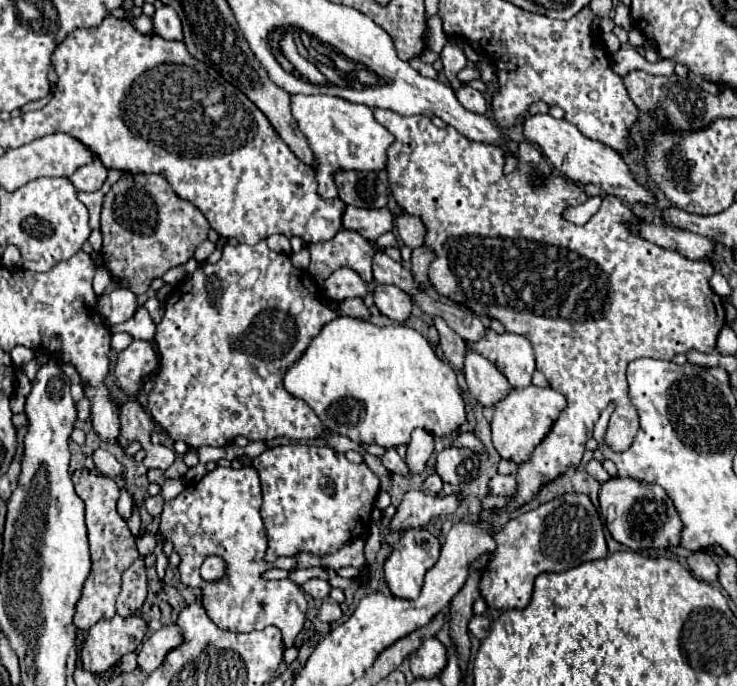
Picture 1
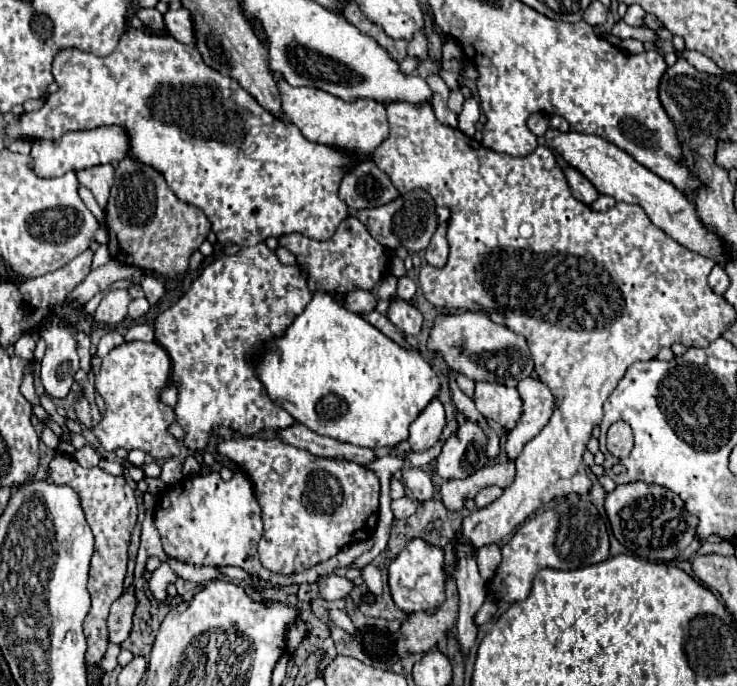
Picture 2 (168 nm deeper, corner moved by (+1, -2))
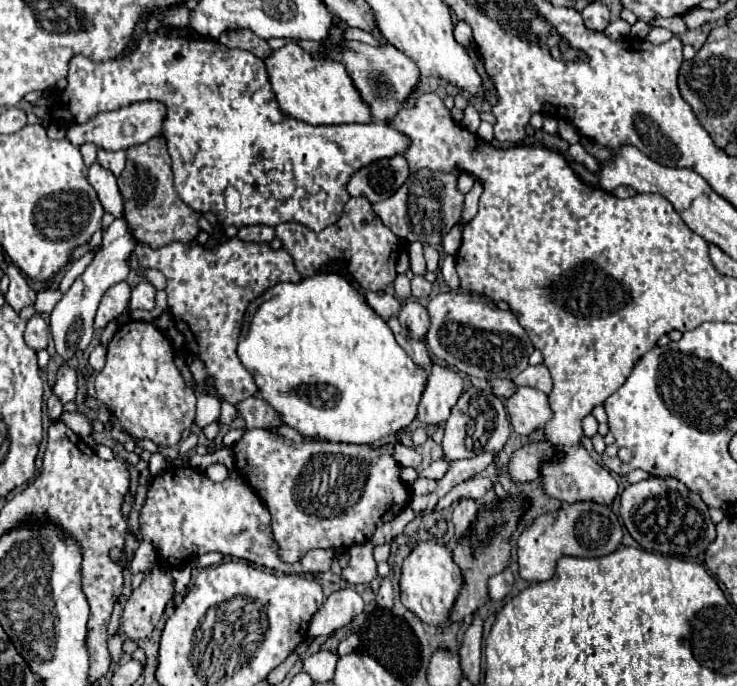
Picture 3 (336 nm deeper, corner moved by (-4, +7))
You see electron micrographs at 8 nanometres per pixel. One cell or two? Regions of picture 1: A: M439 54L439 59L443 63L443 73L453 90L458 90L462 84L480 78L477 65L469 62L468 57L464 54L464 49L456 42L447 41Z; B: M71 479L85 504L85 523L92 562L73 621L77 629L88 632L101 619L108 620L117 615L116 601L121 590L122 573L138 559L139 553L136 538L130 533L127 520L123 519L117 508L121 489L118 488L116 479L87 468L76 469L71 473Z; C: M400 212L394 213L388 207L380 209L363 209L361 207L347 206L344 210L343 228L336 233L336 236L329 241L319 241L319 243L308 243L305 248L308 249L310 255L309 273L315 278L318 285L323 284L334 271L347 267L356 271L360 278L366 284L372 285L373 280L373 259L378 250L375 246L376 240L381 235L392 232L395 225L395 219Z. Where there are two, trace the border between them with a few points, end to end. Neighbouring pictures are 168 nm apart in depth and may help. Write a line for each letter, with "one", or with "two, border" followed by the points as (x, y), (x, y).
A: two, border (469, 62), (456, 74), (463, 83)
B: one
C: two, border (343, 228), (357, 230), (374, 244)

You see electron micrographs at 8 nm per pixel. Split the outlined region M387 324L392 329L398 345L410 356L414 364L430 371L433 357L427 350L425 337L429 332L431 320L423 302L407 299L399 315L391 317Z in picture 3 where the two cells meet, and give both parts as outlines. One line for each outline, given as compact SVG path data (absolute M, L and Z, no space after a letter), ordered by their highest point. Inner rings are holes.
M411 298L407 299L397 317L400 324L408 330L410 337L414 340L425 341L431 320L423 302Z
M391 317L387 320L388 327L392 329L394 333L394 337L398 345L408 356L413 360L414 364L420 366L426 371L431 370L431 363L433 362L433 357L429 350L427 350L427 345L425 345L425 341L414 340L409 336L408 330L400 324L398 317Z

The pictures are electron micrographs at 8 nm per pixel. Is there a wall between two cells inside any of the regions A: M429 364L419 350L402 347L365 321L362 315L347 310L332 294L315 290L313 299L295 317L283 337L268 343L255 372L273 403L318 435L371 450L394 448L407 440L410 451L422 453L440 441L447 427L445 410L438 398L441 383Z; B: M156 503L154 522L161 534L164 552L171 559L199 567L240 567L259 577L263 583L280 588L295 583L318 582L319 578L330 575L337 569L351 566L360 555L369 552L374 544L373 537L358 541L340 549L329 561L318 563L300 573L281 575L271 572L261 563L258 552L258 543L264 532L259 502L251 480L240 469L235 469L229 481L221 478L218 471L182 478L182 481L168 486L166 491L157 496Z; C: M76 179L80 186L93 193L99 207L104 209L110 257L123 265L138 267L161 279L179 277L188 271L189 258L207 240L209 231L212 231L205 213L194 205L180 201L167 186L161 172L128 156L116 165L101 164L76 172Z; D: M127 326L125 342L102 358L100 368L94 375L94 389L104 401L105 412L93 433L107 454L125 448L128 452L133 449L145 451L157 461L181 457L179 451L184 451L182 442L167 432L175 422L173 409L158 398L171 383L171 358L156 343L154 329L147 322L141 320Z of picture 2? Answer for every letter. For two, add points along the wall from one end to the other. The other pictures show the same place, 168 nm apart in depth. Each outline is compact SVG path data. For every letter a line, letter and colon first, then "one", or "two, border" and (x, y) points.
A: two, border (437, 398), (410, 423), (407, 439)
B: one
C: two, border (115, 165), (113, 168), (113, 183), (109, 189), (104, 208)
D: two, border (154, 340), (132, 340), (125, 342)

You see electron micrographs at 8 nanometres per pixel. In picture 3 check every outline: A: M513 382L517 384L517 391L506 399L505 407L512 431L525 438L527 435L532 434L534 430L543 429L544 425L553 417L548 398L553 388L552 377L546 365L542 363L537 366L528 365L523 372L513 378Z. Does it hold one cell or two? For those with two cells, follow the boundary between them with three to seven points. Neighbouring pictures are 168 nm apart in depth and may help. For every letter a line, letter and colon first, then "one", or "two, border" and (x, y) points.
A: two, border (517, 387), (520, 385), (536, 387), (547, 395)

